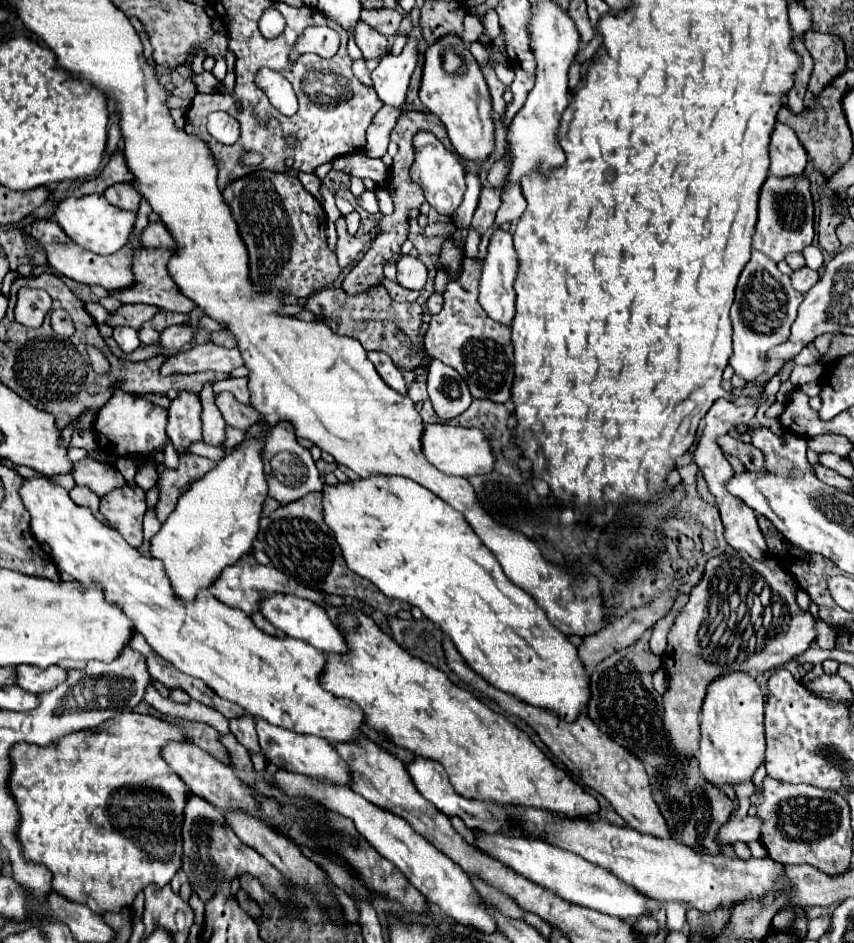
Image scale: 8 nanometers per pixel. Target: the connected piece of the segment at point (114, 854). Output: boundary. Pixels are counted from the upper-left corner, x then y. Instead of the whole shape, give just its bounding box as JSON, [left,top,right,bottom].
[9,711,189,915]

